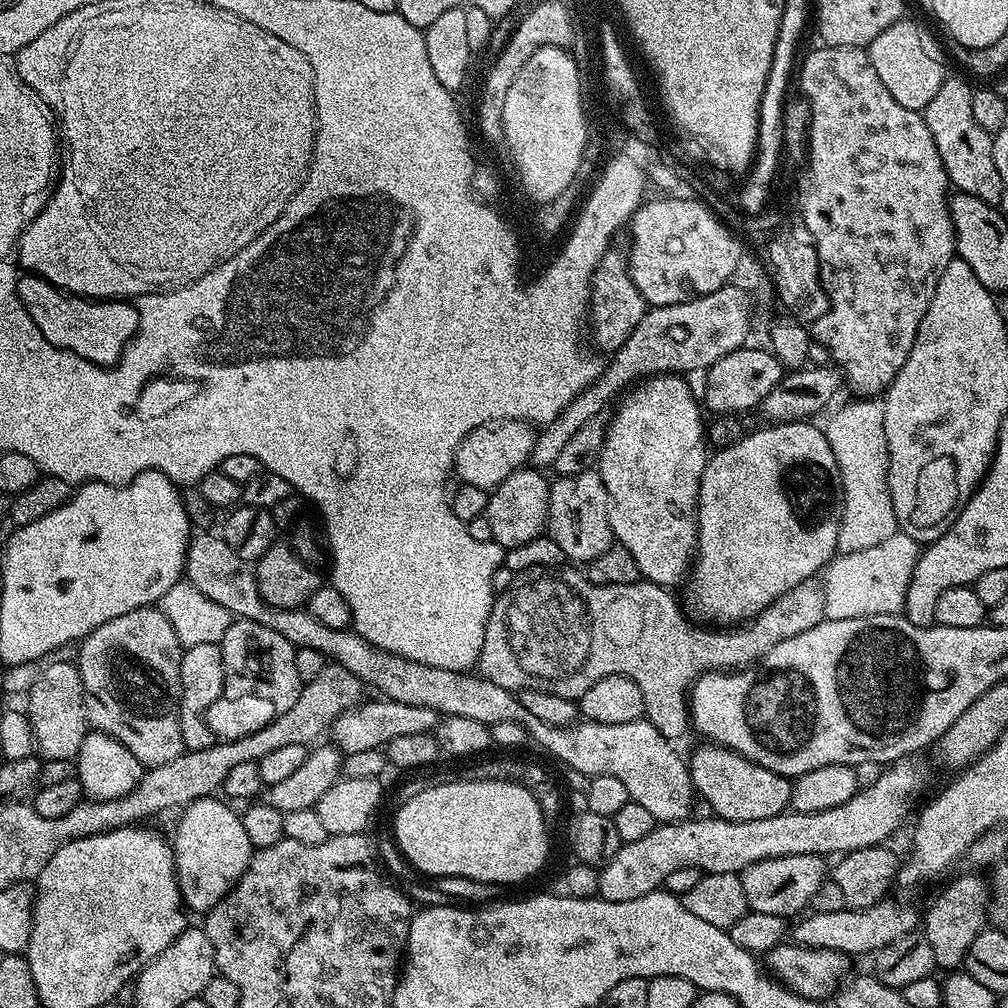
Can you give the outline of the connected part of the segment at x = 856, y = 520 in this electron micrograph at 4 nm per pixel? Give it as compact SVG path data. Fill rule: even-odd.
M872 398L853 401L836 411L824 424L825 436L838 462L840 488L844 491L836 543L836 551L840 554L870 550L870 546L878 546L878 542L886 542L886 538L898 532L888 485L889 448L886 446L884 407Z

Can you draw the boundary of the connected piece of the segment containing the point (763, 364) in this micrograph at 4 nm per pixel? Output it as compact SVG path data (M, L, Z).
M745 346L734 350L726 354L726 358L718 358L718 362L714 362L712 367L707 369L703 377L705 378L703 407L707 411L709 408L712 414L741 414L740 412L748 412L751 408L759 409L766 394L770 394L770 390L778 386L778 382L785 374L785 368L767 347Z

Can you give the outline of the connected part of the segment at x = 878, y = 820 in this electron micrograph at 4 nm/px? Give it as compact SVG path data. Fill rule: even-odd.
M905 758L885 767L881 771L884 773L869 788L861 787L850 802L842 802L842 806L834 806L834 810L786 810L774 818L758 818L754 822L689 818L674 824L660 824L639 842L621 844L618 854L614 854L612 861L600 872L599 899L630 902L630 898L642 898L642 894L657 891L674 870L683 868L699 868L704 874L739 874L754 866L754 862L766 858L782 858L790 854L832 858L837 854L883 845L887 841L884 839L894 835L896 827L903 822L912 804L912 796L918 796L924 790L924 778L928 772L916 760L919 759Z

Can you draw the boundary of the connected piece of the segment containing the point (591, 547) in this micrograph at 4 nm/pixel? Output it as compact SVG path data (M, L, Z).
M589 470L573 476L553 479L550 484L547 535L562 546L565 557L572 562L587 562L598 558L614 542L610 526L610 501L608 491L599 471Z

